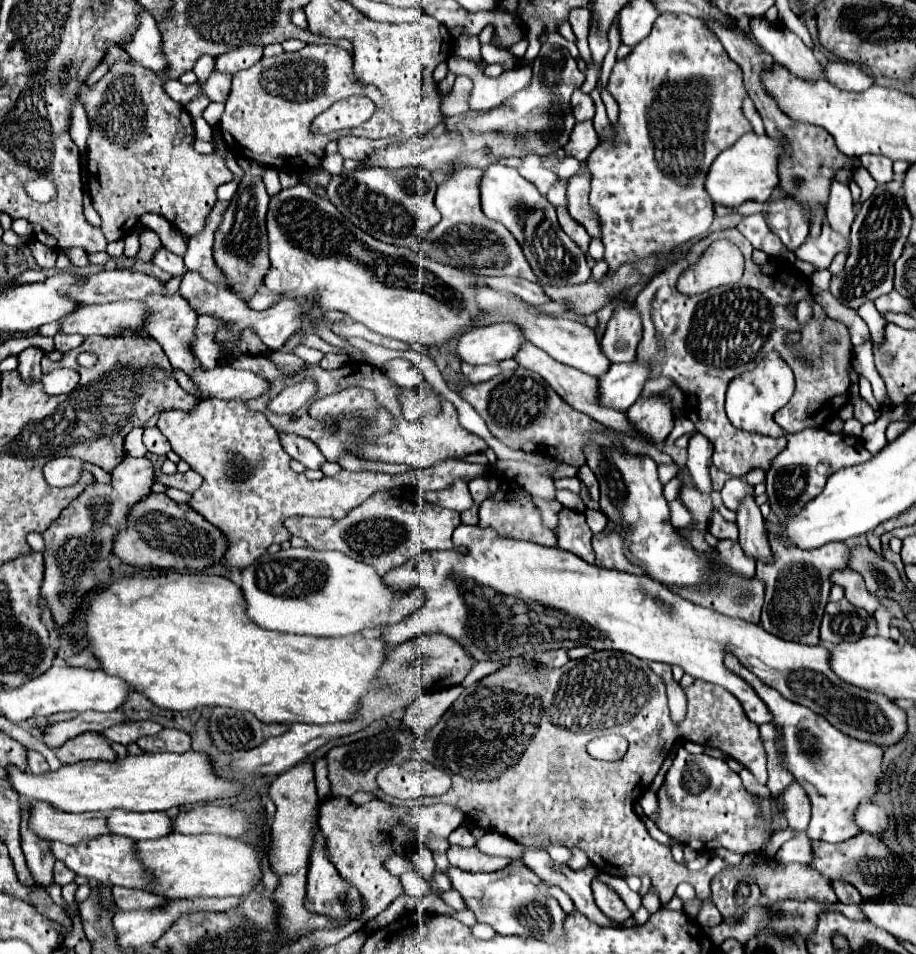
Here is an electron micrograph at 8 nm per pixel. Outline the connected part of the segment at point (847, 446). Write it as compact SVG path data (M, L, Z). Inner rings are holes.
M778 425L772 431L758 432L773 438L781 436L788 438L786 449L772 461L770 469L766 471L766 495L768 495L772 513L778 515L778 519L786 519L788 515L798 513L804 503L820 495L828 475L844 467L860 465L872 457L864 447L862 439L854 439L844 433L828 433L826 429L808 427L804 431L789 434Z

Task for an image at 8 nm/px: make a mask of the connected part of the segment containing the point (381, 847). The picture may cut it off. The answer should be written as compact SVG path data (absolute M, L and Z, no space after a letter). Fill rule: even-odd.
M330 797L320 805L320 829L326 837L328 857L338 869L340 877L358 889L362 897L362 911L354 915L356 921L366 921L380 915L396 897L404 893L400 877L394 877L386 869L386 859L392 855L404 855L410 845L420 845L424 837L447 838L465 819L465 814L451 805L418 805L418 807L396 807L380 799L356 805L350 799Z

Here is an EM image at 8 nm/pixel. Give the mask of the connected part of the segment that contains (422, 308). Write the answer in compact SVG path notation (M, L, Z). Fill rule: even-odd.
M300 183L292 189L282 189L270 199L266 229L270 269L264 275L264 287L268 291L288 295L292 299L312 301L320 311L344 311L350 315L350 319L364 323L368 329L380 335L424 347L432 343L445 343L455 338L460 329L476 323L470 311L476 311L474 285L478 281L472 275L432 261L414 249L376 241L372 235L352 225L352 221L346 219L326 197L310 191L308 185Z

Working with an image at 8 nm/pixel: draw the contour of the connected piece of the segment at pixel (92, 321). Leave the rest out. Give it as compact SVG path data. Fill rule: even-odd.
M118 301L108 305L80 305L72 315L60 319L58 333L80 333L118 337L120 329L140 329L144 321L144 305L140 301Z

